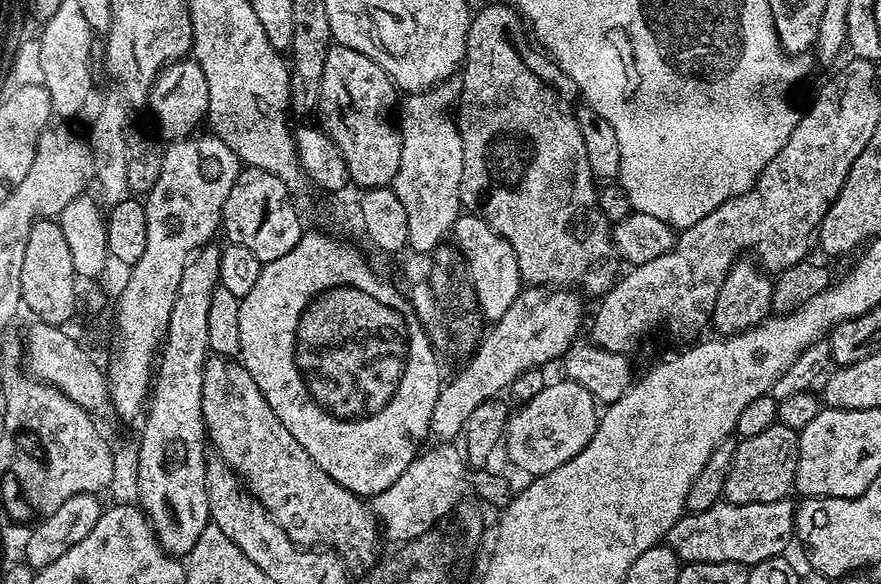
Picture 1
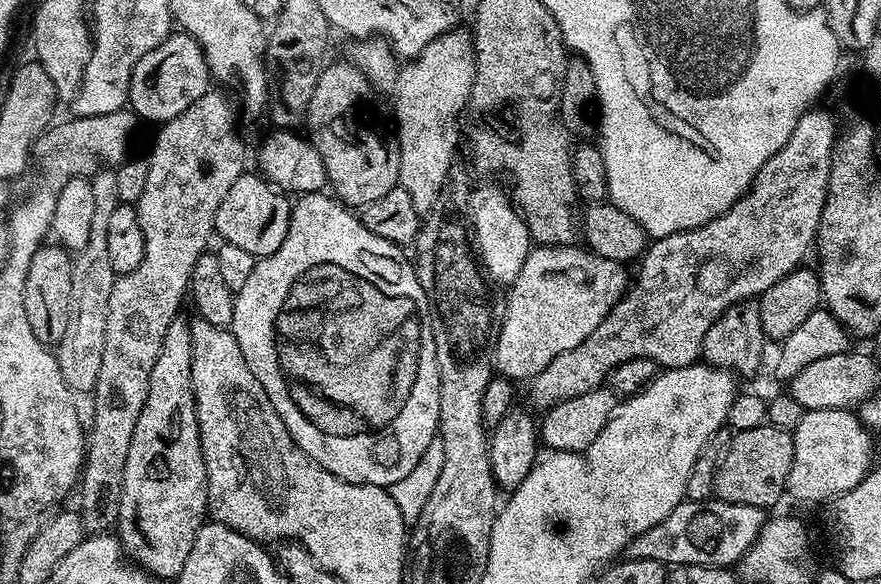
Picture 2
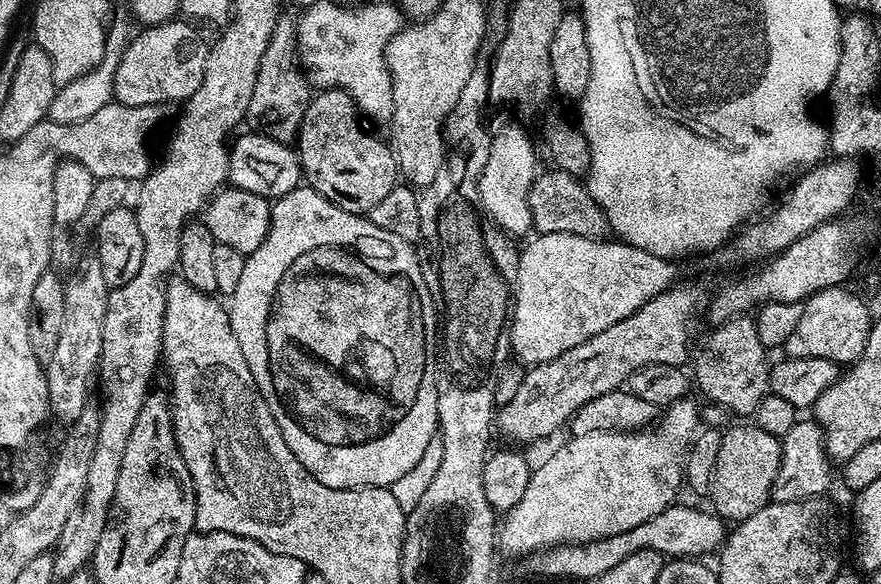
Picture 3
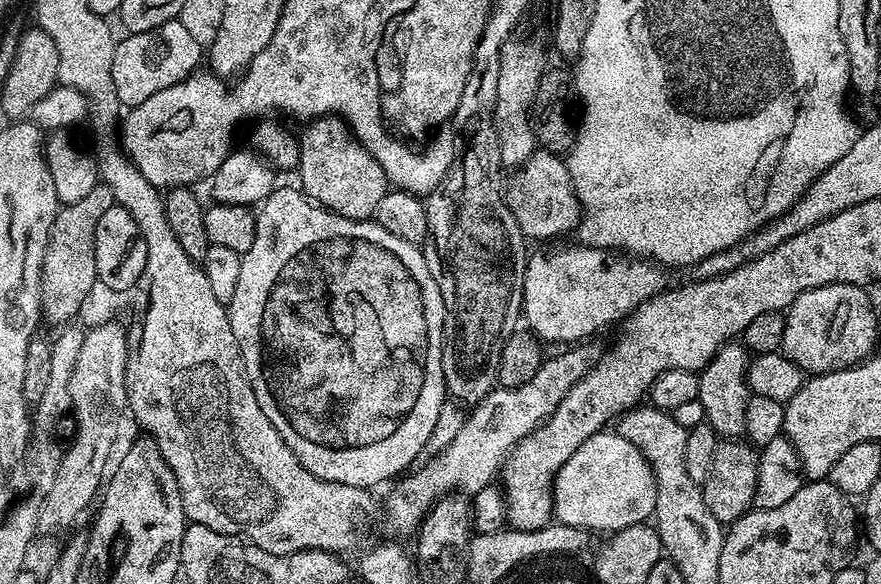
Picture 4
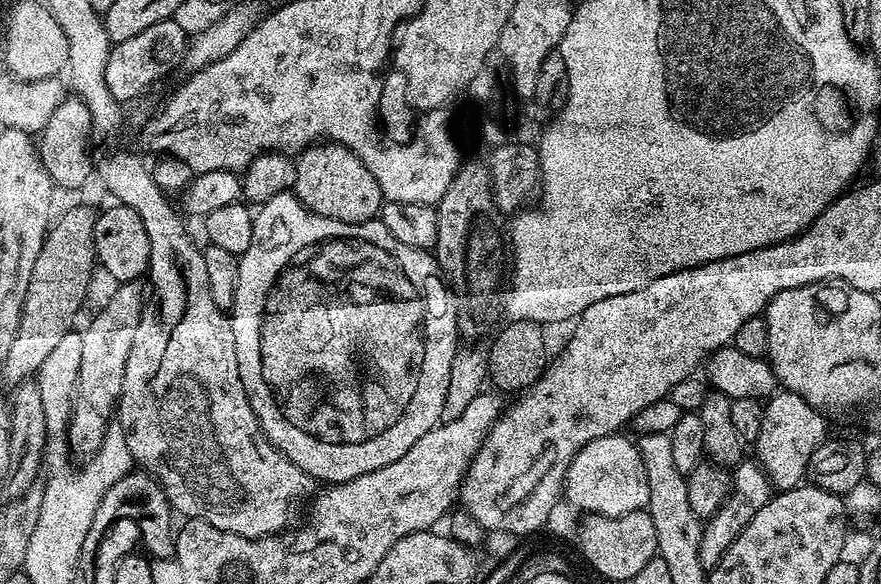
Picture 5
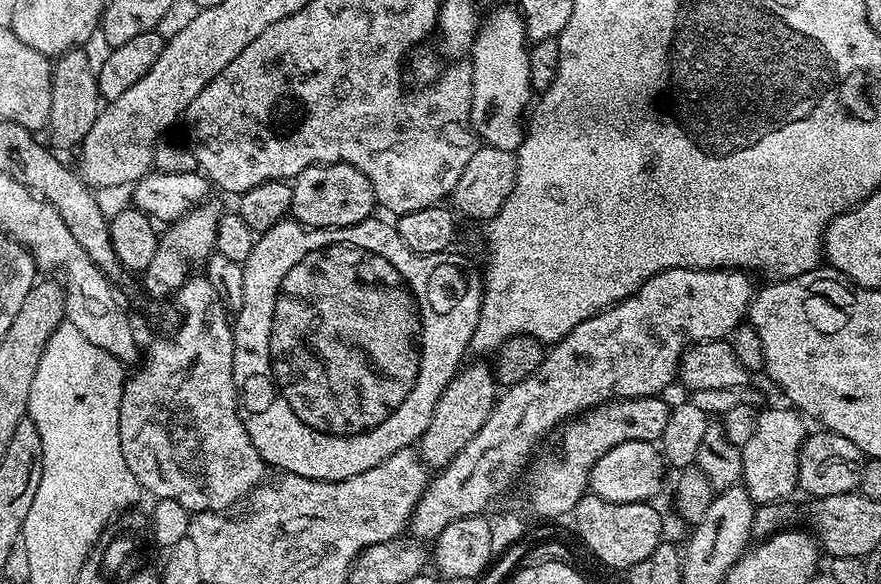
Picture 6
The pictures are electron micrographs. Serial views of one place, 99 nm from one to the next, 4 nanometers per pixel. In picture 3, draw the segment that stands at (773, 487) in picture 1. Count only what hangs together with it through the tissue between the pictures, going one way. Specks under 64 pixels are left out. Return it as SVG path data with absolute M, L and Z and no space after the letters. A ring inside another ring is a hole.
M752 422L733 423L721 431L720 437L722 438L722 446L718 446L718 462L714 462L712 484L708 488L708 496L710 501L712 500L710 508L725 522L739 522L750 518L750 514L758 514L758 510L765 508L772 500L774 478L778 478L778 470L780 469L781 437L766 434L766 430L757 428Z

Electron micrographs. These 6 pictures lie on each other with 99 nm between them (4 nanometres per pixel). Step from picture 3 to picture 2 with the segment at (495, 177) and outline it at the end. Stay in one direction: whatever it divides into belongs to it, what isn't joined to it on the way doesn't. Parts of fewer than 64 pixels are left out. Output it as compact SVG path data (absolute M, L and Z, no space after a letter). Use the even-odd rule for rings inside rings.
M480 184L468 200L468 212L472 215L470 232L474 237L474 248L483 271L503 286L512 285L514 278L518 278L518 270L522 270L522 262L526 262L528 253L532 251L534 241L509 193L505 189L503 192L496 184Z

